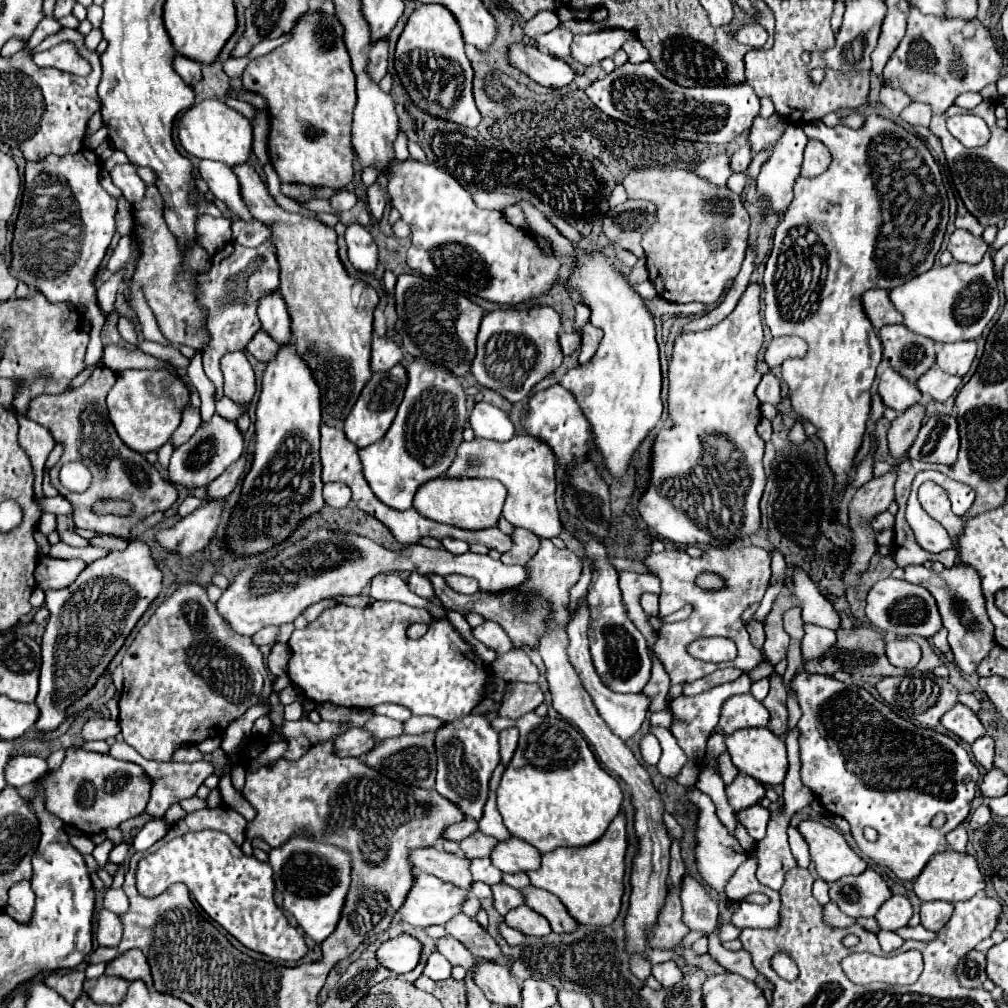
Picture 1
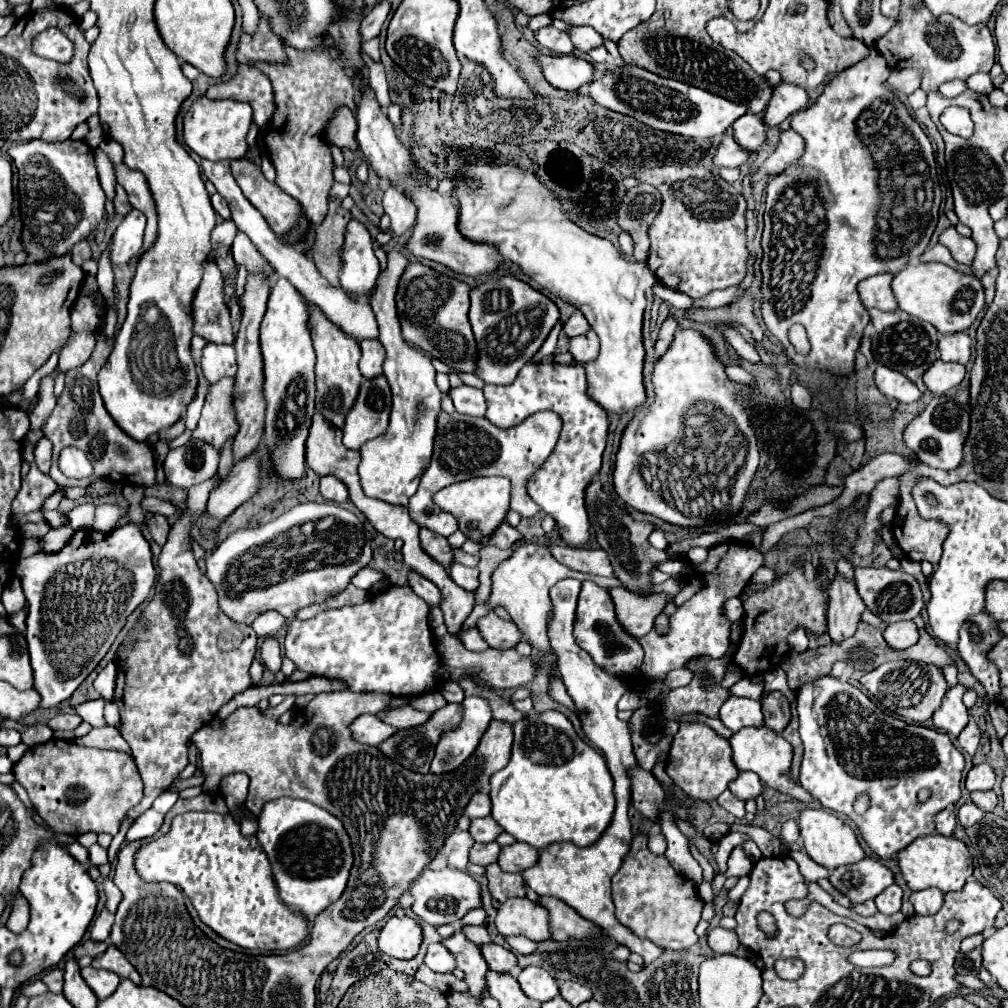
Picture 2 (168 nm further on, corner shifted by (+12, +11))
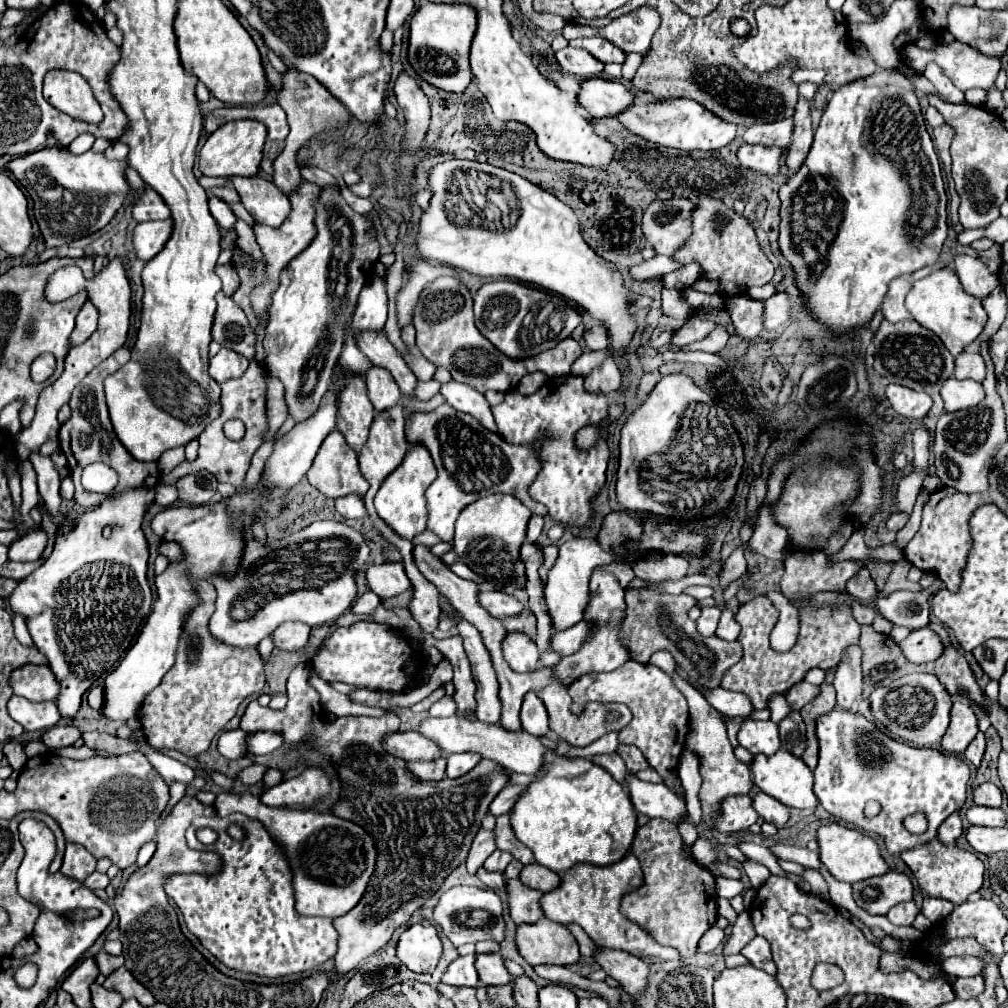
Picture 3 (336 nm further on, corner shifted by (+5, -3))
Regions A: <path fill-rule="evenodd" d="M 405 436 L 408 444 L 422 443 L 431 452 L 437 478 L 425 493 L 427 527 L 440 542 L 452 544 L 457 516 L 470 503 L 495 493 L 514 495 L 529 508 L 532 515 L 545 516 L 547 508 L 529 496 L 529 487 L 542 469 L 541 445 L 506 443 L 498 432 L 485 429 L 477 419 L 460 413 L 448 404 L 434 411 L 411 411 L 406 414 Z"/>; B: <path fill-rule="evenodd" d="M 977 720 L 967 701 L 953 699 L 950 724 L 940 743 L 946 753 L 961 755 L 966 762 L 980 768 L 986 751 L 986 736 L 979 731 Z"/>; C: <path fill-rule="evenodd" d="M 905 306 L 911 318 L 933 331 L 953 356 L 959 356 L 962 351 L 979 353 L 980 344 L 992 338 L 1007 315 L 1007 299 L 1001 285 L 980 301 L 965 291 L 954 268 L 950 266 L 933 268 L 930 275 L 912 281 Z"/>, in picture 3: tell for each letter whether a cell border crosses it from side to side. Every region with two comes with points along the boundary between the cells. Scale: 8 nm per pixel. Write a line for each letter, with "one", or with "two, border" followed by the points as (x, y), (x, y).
A: one
B: two, border (979, 731), (964, 749), (962, 755)
C: two, border (981, 301), (987, 314), (987, 324), (983, 332), (963, 350)

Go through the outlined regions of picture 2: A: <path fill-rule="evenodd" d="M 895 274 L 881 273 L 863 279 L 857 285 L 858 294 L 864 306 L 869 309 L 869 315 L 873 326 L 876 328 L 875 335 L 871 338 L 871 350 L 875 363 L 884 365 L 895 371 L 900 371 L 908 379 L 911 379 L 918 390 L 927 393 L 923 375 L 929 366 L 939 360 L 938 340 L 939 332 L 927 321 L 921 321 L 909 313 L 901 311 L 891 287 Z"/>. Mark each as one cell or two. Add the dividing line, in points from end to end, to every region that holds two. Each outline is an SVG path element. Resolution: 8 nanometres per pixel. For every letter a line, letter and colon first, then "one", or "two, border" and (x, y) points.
A: two, border (898, 309), (885, 311), (875, 307), (869, 310)

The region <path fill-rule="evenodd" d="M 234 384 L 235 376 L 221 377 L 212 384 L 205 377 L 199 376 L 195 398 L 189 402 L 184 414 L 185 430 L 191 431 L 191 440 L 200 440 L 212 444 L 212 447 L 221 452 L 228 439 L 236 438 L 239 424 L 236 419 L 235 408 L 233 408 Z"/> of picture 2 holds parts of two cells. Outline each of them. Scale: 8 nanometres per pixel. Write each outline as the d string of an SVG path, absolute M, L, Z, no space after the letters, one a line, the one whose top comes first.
M199 376L199 385L197 386L195 398L189 402L189 406L187 410L185 410L185 430L191 432L196 430L197 423L201 417L201 409L205 397L207 397L207 389L210 384L205 377Z
M235 376L221 377L207 389L201 417L191 440L204 441L221 452L228 439L236 438L239 430L235 408L233 408L233 386Z

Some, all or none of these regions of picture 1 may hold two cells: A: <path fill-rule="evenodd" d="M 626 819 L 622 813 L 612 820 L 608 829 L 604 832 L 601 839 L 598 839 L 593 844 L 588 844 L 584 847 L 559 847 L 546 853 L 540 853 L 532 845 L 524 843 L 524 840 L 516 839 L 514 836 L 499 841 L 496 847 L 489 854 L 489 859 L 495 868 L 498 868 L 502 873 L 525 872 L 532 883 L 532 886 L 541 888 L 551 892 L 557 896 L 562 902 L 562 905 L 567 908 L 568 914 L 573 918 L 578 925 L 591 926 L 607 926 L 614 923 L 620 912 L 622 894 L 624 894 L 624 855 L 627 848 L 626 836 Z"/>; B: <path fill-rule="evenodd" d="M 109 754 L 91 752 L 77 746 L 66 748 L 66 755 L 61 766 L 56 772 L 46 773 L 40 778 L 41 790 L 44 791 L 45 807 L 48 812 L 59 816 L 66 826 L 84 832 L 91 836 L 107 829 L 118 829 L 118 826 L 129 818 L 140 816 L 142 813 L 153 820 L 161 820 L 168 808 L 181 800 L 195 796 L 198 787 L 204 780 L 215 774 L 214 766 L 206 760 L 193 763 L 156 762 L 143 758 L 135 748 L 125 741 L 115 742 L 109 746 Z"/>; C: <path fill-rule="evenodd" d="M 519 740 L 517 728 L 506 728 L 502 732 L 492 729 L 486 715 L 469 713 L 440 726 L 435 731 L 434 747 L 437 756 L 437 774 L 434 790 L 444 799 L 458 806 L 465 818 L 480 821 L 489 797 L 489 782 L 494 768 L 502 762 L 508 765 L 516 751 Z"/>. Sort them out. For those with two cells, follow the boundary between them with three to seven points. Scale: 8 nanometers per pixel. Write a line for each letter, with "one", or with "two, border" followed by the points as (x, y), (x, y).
A: two, border (541, 853), (539, 865), (535, 869), (524, 871)
B: two, border (108, 754), (138, 764), (152, 781), (150, 797), (143, 813)
C: two, border (499, 733), (498, 747), (501, 761)

